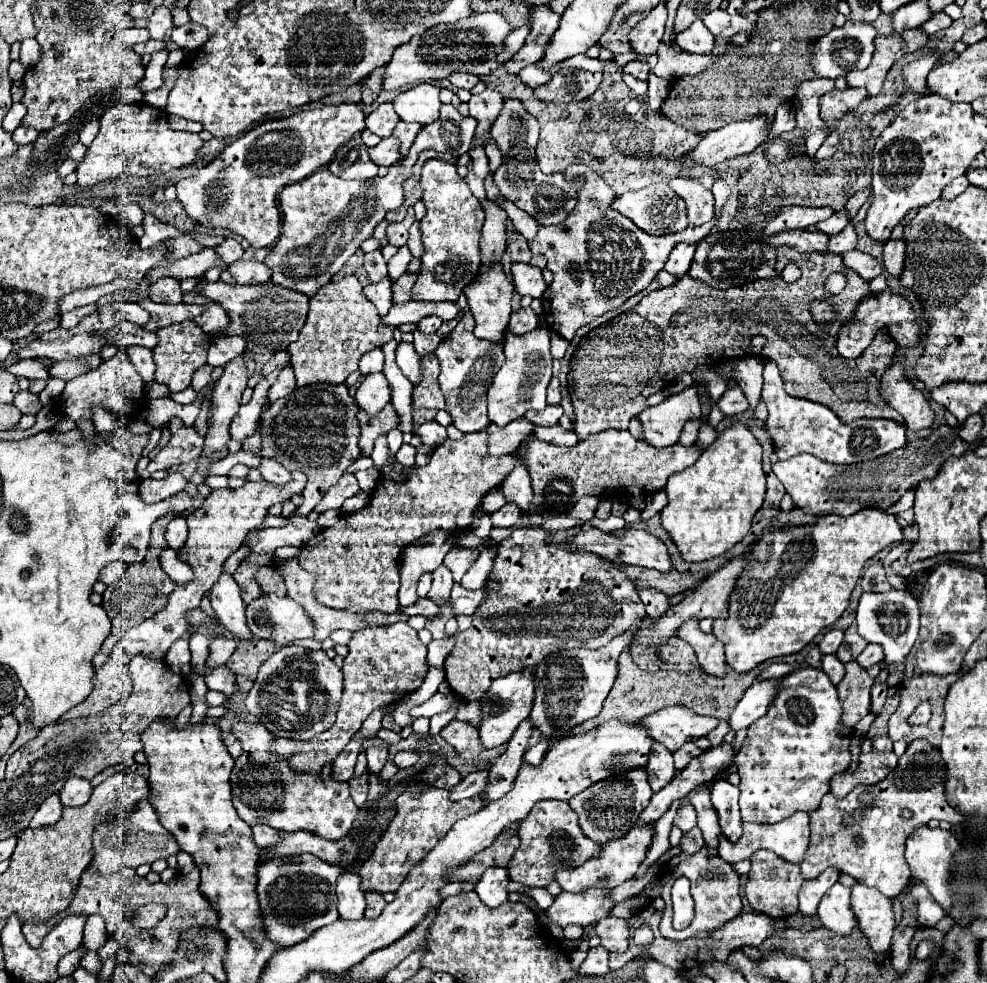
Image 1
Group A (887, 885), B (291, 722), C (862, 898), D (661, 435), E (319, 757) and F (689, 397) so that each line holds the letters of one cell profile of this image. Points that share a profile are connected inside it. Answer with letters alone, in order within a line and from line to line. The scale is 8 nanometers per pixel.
A
B
C
D F
E

